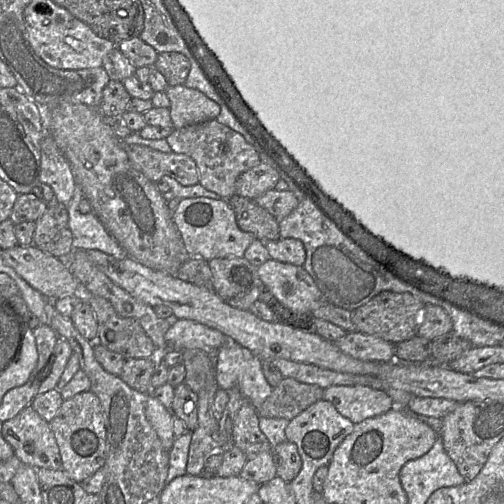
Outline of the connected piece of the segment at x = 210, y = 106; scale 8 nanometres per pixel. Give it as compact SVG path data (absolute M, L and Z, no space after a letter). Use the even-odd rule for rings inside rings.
M184 85L168 87L164 92L170 100L170 117L174 129L214 120L219 106L198 90Z

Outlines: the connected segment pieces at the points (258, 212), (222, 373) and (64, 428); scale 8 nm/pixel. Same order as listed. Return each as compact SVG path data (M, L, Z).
M234 195L228 199L228 203L235 212L241 230L251 233L262 242L280 239L279 221L258 205L255 199Z
M228 339L218 349L215 370L220 389L228 391L238 387L255 408L259 408L273 391L264 376L262 360L233 339Z
M91 391L64 400L56 416L49 422L59 447L62 469L80 483L101 469L107 458L107 433L99 398Z

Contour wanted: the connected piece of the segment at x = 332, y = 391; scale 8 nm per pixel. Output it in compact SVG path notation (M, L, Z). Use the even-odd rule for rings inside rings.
M364 385L331 386L325 389L323 399L331 402L342 416L354 424L396 407L384 391Z

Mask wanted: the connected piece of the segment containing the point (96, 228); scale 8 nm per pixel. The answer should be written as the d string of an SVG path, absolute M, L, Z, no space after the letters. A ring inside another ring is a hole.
M67 206L68 228L72 233L73 250L99 250L117 259L128 257L125 249L111 236L97 216L80 213L78 208Z

